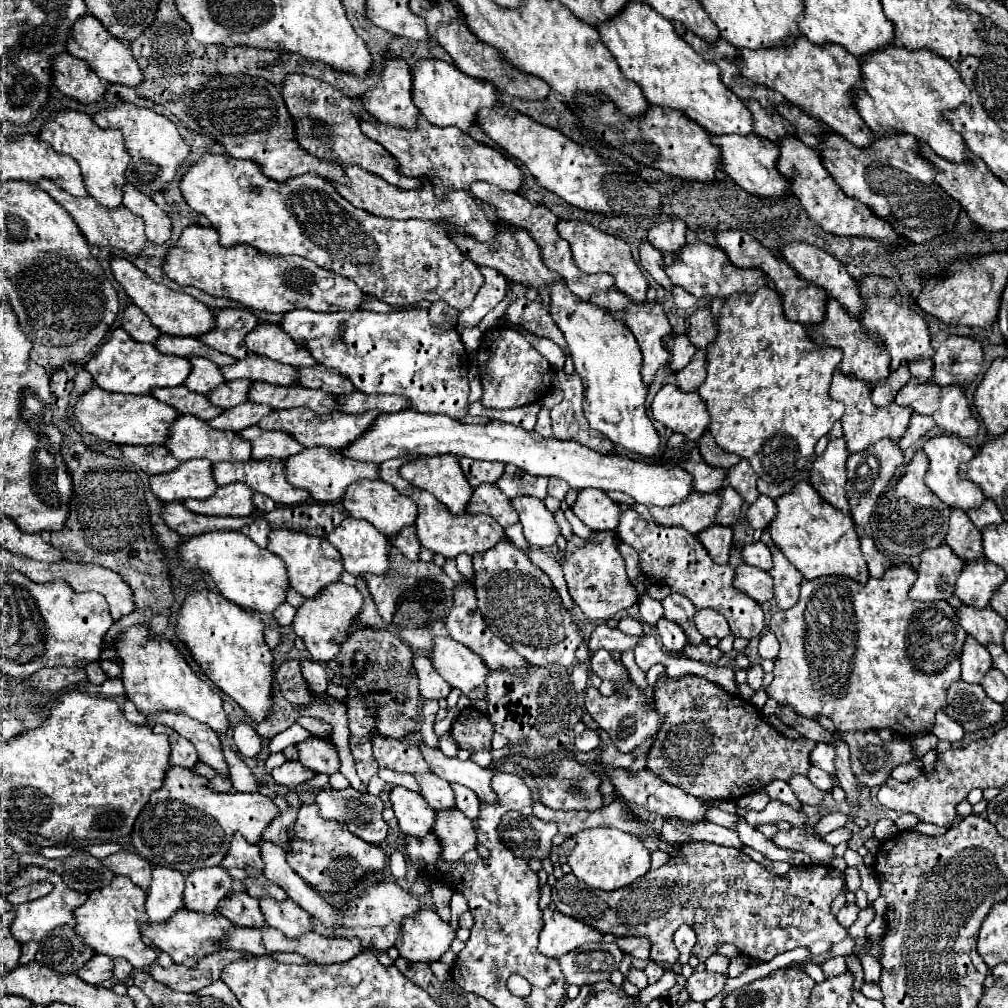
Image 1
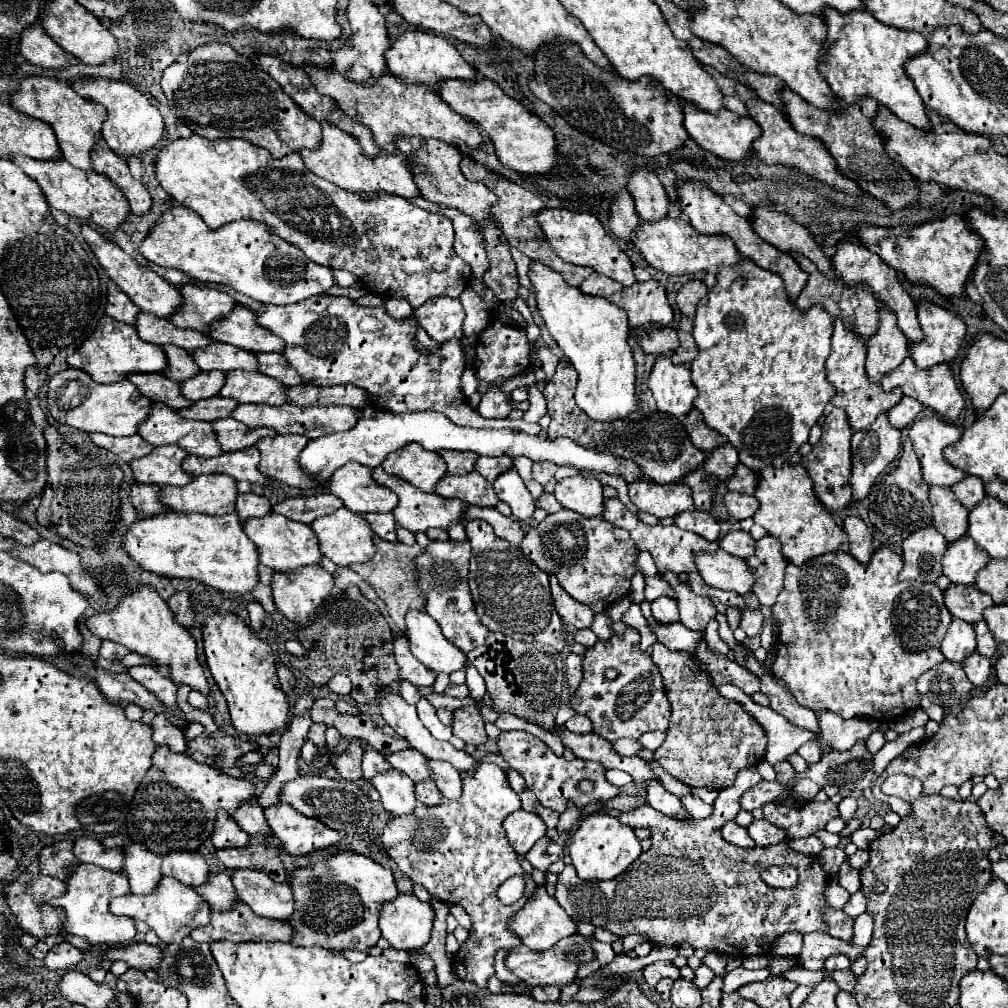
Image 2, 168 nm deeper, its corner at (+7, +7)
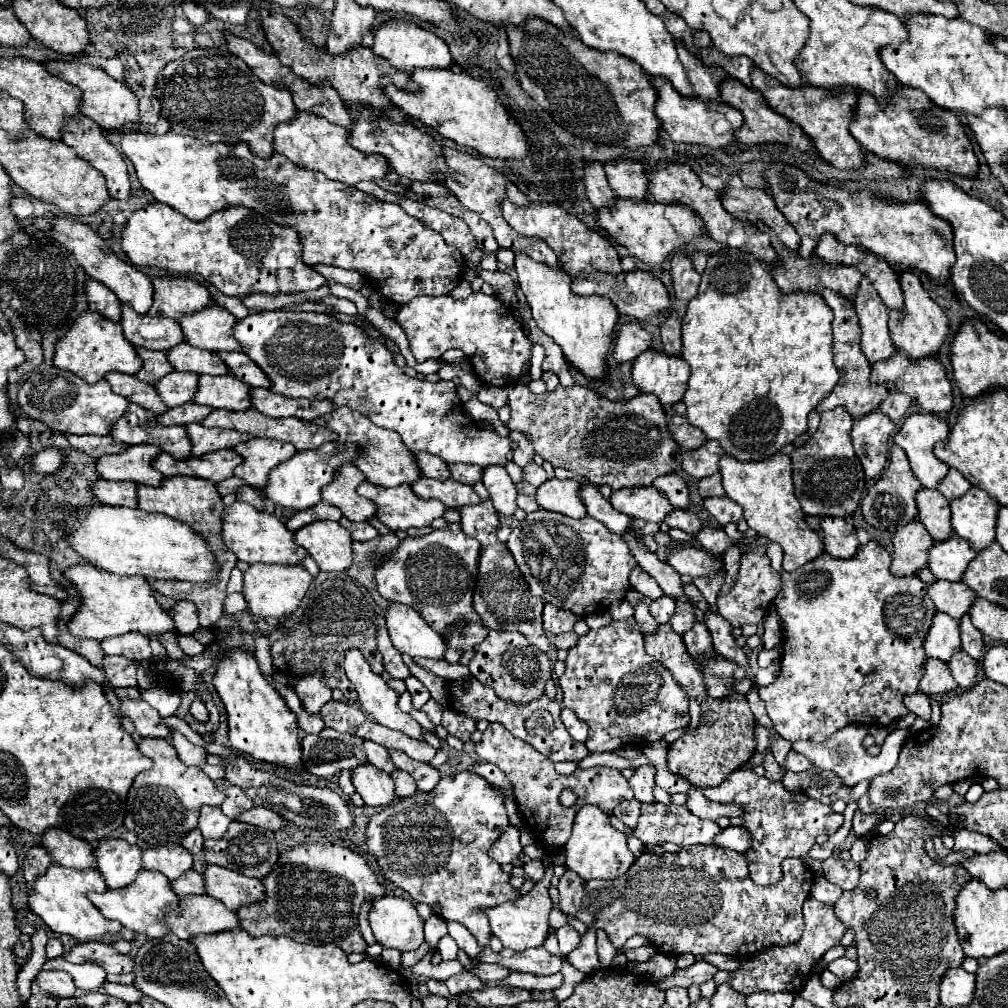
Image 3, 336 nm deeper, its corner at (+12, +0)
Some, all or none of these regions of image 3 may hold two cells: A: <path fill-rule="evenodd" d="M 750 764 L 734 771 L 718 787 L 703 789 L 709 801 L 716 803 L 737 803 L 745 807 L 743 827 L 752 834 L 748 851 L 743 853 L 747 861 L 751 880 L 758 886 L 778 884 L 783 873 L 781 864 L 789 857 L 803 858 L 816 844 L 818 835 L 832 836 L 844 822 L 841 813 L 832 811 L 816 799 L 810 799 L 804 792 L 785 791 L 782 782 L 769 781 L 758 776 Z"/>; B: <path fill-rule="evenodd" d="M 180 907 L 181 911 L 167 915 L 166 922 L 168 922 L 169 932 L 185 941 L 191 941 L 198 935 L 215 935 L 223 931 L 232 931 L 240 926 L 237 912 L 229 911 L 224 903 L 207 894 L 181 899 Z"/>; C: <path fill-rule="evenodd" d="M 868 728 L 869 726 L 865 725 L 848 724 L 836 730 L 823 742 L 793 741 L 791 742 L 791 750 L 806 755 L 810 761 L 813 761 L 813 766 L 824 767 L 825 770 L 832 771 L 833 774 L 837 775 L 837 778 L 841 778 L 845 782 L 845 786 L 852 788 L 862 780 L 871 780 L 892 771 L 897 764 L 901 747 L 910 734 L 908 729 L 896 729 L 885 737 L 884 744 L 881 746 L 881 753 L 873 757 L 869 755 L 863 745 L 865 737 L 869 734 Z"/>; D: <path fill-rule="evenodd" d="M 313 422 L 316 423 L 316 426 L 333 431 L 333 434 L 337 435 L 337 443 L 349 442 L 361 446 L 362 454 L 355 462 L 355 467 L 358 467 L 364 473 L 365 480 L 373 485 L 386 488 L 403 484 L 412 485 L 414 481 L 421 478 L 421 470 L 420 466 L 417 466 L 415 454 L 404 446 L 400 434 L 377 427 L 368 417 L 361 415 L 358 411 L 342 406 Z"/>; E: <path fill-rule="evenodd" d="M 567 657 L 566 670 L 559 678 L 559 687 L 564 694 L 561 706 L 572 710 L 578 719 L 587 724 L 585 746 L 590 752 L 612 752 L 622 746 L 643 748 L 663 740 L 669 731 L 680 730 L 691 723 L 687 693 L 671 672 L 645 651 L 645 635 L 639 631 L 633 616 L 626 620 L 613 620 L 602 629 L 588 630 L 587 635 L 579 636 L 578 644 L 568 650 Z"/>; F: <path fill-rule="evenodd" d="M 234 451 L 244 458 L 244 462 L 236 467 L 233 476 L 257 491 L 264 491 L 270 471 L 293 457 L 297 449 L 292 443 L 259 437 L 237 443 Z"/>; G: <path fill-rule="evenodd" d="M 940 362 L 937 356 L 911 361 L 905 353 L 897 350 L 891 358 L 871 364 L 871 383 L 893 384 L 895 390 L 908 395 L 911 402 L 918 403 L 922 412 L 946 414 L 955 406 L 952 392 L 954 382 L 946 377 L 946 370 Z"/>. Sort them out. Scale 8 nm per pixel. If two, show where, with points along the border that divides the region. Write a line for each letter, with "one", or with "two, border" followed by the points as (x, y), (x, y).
A: one
B: one
C: one
D: one
E: one
F: one
G: one

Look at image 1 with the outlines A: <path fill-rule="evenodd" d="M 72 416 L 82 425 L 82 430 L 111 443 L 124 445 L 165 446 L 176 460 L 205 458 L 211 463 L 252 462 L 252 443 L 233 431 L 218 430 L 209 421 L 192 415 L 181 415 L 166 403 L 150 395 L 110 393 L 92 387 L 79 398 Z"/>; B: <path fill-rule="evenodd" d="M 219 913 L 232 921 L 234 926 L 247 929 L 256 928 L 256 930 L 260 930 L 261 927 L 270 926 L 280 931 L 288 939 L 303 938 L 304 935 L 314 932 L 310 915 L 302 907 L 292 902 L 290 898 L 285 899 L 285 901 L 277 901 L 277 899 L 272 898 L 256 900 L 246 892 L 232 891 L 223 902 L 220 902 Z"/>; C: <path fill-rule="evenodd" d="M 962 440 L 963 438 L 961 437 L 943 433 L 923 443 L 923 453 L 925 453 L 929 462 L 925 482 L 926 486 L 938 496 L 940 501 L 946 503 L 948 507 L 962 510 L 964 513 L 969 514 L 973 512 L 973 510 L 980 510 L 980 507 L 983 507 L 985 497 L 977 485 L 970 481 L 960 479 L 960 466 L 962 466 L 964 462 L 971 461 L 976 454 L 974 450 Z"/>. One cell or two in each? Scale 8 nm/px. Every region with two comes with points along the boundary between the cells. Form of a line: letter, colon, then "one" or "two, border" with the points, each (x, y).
A: two, border (179, 414), (170, 427), (165, 445)
B: two, border (259, 900), (259, 909), (267, 925)
C: one

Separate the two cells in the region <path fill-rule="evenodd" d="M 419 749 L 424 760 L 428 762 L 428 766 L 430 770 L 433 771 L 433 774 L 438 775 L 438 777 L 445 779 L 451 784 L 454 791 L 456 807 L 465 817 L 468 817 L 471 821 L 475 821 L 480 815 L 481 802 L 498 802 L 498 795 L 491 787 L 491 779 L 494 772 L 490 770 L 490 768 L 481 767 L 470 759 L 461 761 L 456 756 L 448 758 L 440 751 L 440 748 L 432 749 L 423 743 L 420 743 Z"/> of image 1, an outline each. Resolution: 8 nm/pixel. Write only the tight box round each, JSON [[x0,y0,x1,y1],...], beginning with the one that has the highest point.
[[419,743,498,802],[451,783,480,821]]

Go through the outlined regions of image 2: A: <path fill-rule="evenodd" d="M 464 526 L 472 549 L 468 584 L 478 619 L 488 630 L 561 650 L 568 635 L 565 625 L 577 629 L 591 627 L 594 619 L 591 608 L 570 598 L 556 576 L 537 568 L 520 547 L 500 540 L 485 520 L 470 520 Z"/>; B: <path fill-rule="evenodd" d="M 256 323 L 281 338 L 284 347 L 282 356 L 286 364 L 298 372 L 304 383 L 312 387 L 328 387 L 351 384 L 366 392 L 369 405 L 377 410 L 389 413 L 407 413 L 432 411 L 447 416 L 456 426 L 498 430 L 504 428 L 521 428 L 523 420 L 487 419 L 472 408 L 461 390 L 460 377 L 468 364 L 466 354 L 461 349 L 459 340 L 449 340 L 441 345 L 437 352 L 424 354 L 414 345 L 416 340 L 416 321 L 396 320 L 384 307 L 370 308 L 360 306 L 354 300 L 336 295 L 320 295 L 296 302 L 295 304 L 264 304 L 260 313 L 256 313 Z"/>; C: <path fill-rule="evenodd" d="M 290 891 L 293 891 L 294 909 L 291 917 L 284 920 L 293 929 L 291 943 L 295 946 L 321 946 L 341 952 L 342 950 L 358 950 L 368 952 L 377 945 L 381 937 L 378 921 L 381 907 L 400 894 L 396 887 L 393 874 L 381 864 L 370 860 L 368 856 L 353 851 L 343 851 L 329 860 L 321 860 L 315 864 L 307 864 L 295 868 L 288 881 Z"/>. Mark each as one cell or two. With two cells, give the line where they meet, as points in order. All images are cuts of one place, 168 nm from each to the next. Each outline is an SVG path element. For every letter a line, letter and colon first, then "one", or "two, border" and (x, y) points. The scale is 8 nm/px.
A: two, border (550, 575), (549, 589), (552, 604), (556, 614), (565, 624)
B: one
C: one

